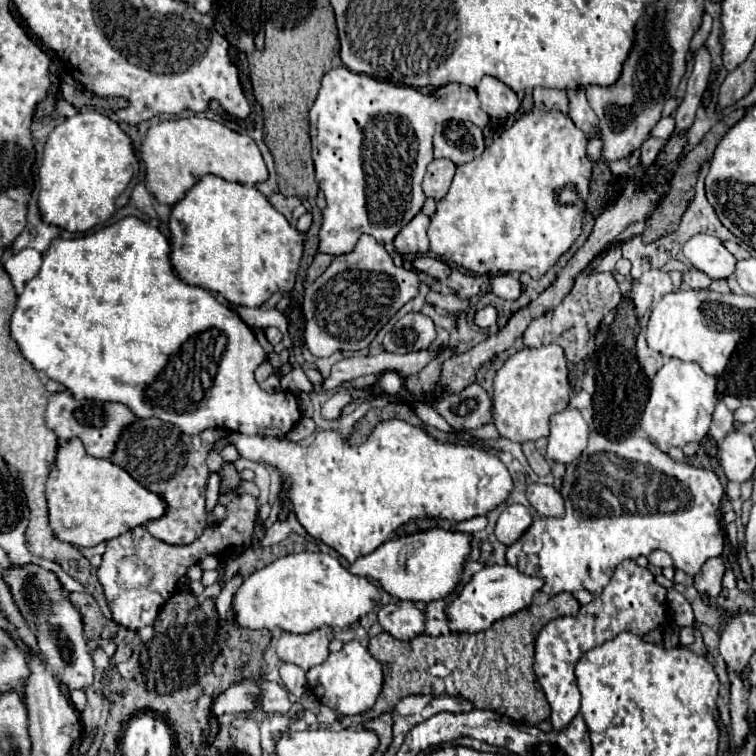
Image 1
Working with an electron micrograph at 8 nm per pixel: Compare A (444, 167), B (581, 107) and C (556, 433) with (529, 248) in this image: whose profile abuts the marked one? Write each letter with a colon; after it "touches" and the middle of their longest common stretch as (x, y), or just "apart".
A: touches (450, 185)
B: touches (577, 127)
C: apart

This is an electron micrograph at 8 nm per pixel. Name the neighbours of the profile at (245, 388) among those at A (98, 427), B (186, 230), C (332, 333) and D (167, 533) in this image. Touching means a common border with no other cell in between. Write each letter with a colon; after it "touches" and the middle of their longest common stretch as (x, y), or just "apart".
A: touches (104, 401)
B: touches (187, 282)
C: apart
D: touches (171, 424)

